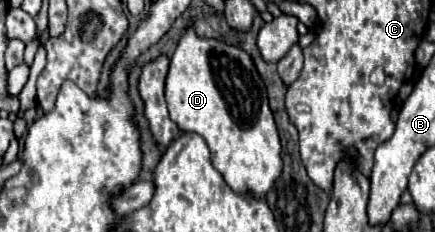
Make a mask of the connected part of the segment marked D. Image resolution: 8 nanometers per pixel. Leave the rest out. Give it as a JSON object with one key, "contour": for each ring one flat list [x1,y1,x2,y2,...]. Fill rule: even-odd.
{"contour":[[190,24,174,50,174,56,170,58,170,70,166,76,166,102,170,118,178,124,182,132,196,132,206,140,212,152,214,168,224,176,226,184,234,192,240,194,252,190,260,198,266,196,266,192,270,190,270,186,274,186,278,174,282,172,280,136,268,104,266,84,248,52,238,46,230,46,218,38,202,38,198,36,194,24]]}

